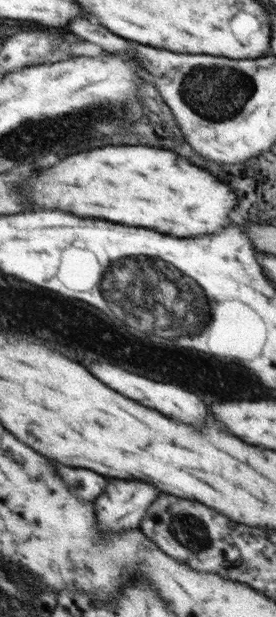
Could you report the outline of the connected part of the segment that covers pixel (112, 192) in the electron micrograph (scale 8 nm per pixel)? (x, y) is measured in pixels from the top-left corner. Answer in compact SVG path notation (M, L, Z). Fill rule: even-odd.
M107 145L65 157L43 169L43 175L33 181L31 199L39 207L63 209L79 217L103 217L119 225L171 233L171 237L215 233L229 225L227 215L237 205L231 189L211 173L197 169L171 151L145 145Z

